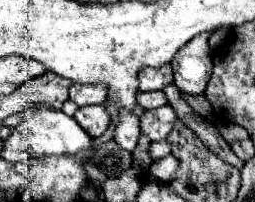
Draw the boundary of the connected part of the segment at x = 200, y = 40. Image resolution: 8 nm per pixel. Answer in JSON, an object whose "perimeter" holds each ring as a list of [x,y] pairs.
{"perimeter":[[[204,32],[189,41],[189,45],[183,45],[177,55],[173,57],[173,73],[175,73],[175,85],[183,93],[201,95],[207,87],[207,81],[211,77],[211,47],[207,45],[212,32]]]}

